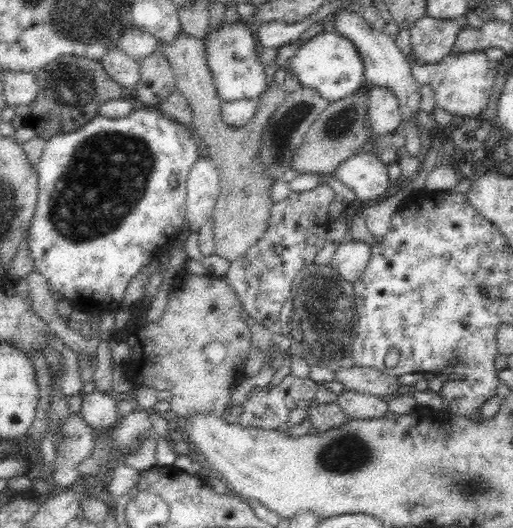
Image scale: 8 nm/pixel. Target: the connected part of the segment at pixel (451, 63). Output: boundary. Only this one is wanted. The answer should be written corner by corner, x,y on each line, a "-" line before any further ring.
399,29
396,36
396,45
409,63
412,77
420,84
429,84
434,90
436,106
447,110
456,119
478,117
488,106
491,98
491,88
496,78
494,63
483,50
469,50
469,52
449,52
443,60
435,64
417,62
412,55
412,43
408,32

